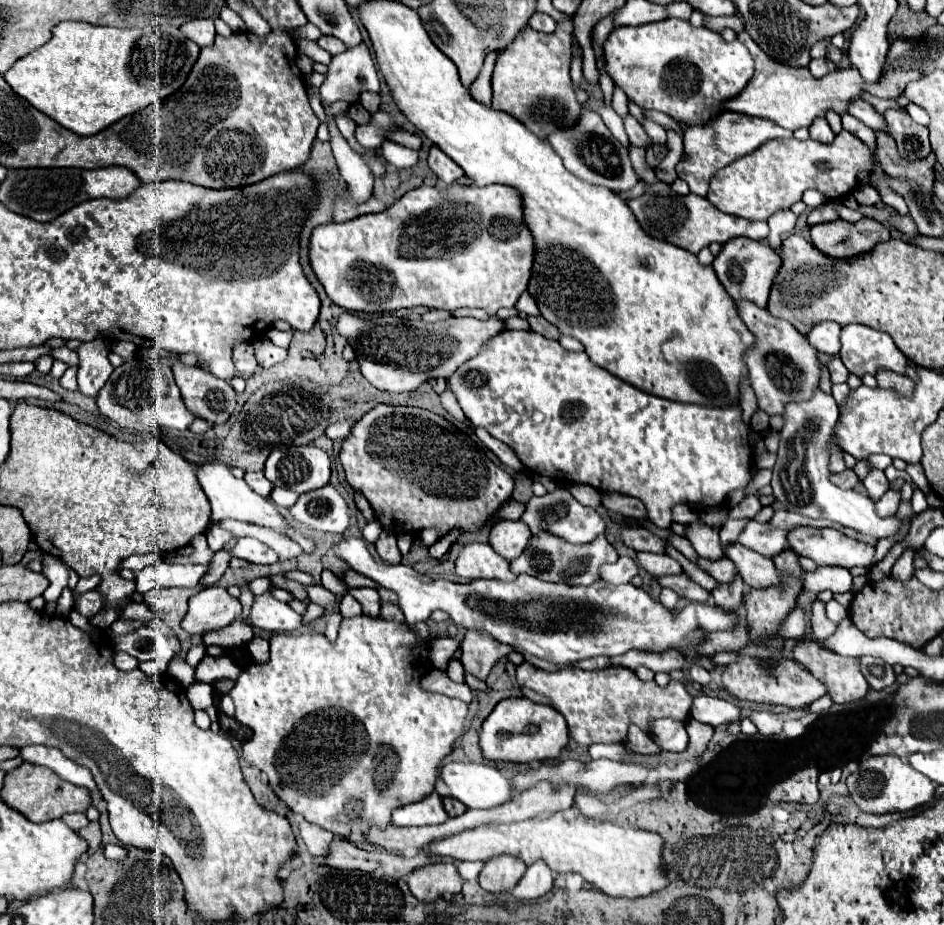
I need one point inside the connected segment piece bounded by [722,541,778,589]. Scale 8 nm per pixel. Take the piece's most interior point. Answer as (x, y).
(759, 573)

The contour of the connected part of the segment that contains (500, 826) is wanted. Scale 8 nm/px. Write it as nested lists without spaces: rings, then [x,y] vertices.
[[[576,805],[546,819],[526,819],[516,823],[490,823],[446,839],[436,839],[422,847],[430,857],[452,857],[456,861],[486,861],[494,855],[510,853],[526,865],[544,859],[556,873],[580,873],[588,883],[612,897],[644,897],[668,885],[662,871],[662,837],[652,831],[630,829],[610,821],[596,821],[580,813]]]

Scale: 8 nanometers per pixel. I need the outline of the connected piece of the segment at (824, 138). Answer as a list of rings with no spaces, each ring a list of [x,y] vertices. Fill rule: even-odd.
[[[816,119],[812,125],[810,125],[810,137],[814,141],[820,141],[820,143],[832,143],[834,141],[834,133],[830,129],[830,125],[826,123],[826,119]]]

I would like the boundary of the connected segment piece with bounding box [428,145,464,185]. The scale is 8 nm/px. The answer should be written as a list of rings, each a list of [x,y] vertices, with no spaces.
[[[432,145],[432,149],[430,149],[428,165],[438,175],[438,179],[442,179],[446,185],[452,185],[460,177],[464,177],[464,171],[446,153],[442,153],[436,145]]]

